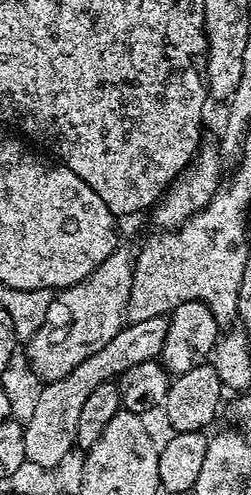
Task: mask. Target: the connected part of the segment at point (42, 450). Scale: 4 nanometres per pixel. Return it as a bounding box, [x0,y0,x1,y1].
[25,315,171,468]

